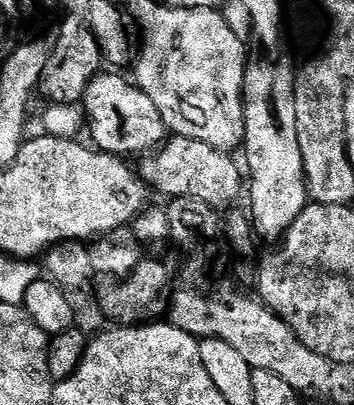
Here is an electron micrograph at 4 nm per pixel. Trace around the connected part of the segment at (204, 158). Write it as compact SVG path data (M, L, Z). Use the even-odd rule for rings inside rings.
M172 135L163 146L139 160L138 174L155 194L157 191L160 195L168 195L169 200L194 197L198 201L206 201L206 205L224 209L232 205L227 203L234 202L240 195L242 167L232 158L229 152L214 149L214 145L206 145L206 141Z

